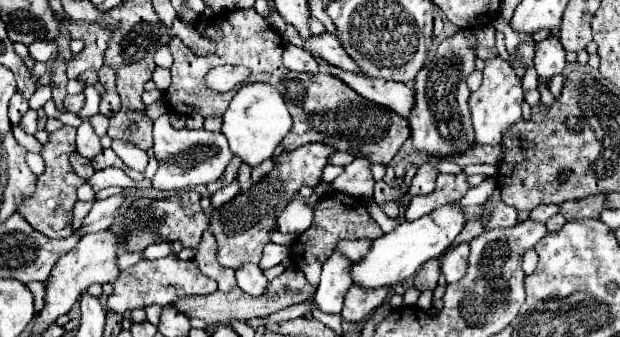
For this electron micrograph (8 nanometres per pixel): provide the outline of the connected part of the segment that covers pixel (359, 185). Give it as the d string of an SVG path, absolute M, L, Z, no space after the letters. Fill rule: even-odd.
M358 158L356 162L344 168L344 172L332 182L332 188L354 198L370 198L374 188L370 164L372 162L368 158Z

